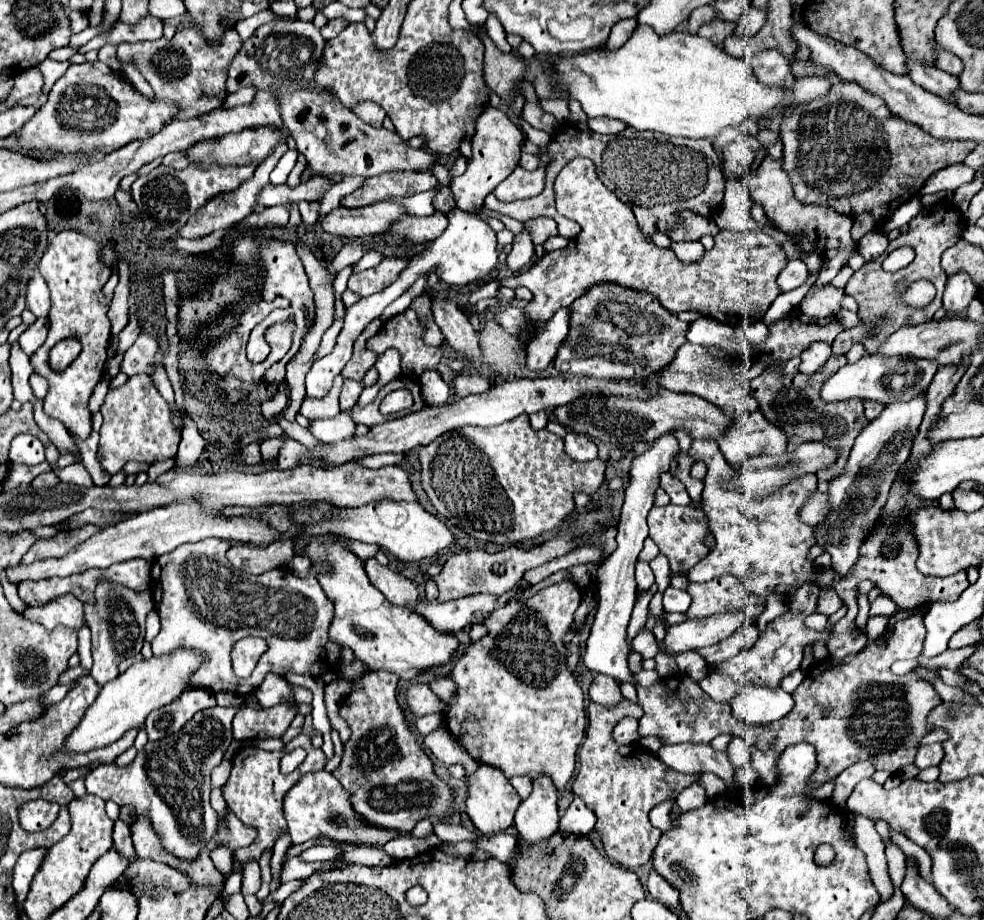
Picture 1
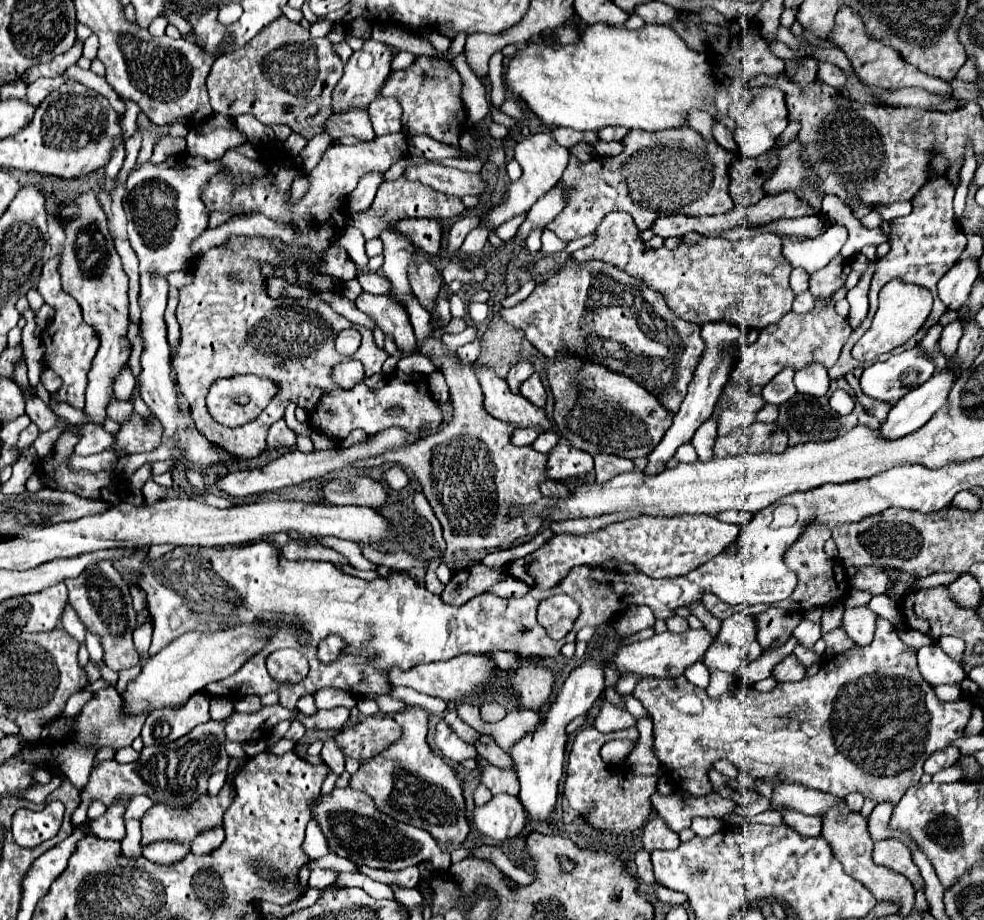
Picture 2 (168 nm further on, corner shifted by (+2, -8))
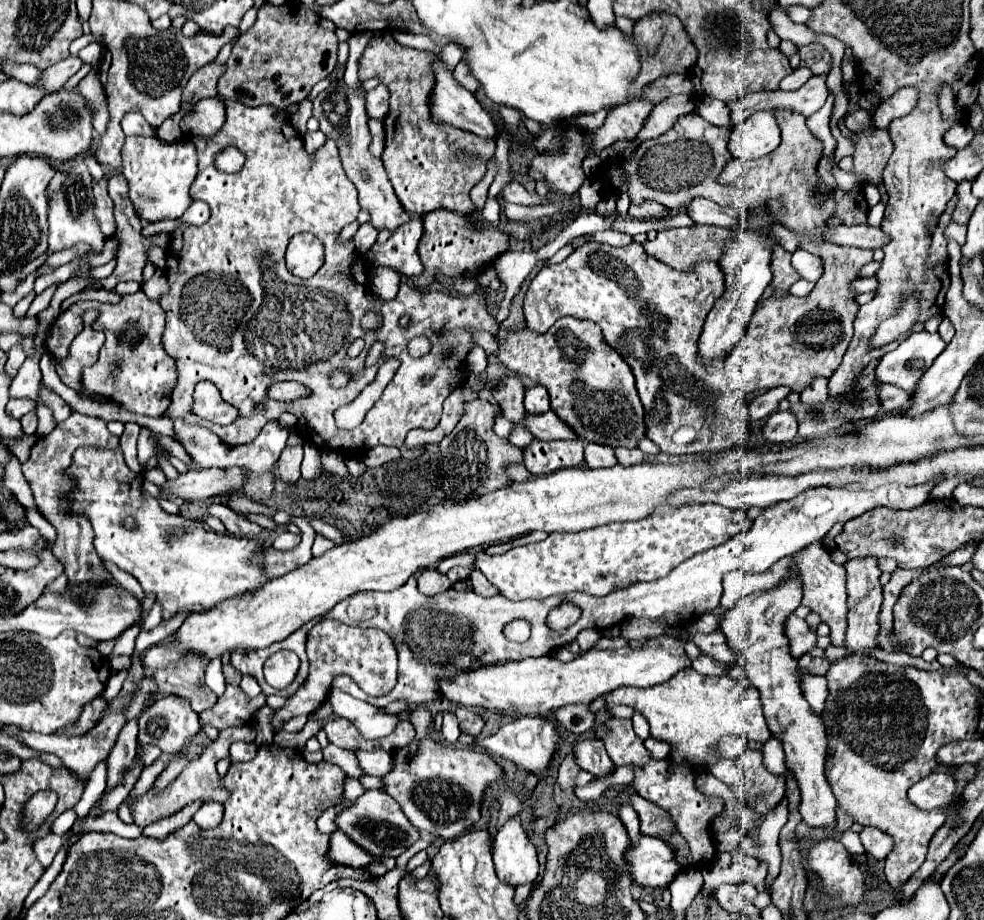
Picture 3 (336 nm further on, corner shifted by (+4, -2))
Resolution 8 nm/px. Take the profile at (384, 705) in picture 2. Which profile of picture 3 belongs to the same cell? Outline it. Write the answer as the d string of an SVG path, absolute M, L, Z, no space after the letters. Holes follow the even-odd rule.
M456 706L456 708L452 710L452 714L458 718L460 730L462 730L464 734L476 738L476 736L482 732L482 728L484 728L484 718L482 718L480 714L476 714L476 712L472 712L472 710L466 710L464 706Z

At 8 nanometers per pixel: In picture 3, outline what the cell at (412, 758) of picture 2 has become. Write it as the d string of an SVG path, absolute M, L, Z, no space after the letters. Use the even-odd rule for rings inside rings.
M424 704L412 708L408 718L416 728L416 738L392 754L392 770L382 776L382 790L400 804L402 812L418 830L426 830L444 840L454 840L466 830L472 830L480 820L482 794L490 782L500 778L502 770L488 754L438 744L430 736L432 712Z

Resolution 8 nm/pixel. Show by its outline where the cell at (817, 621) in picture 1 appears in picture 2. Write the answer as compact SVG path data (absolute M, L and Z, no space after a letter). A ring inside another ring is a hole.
M790 638L784 646L764 652L758 660L750 662L750 664L744 666L742 670L738 670L734 676L738 678L738 682L742 682L742 684L746 684L746 686L752 686L754 682L768 678L768 676L772 674L774 666L776 666L780 660L784 660L788 654L792 654L792 650L794 650L796 644L798 644L798 640L796 640L796 638Z

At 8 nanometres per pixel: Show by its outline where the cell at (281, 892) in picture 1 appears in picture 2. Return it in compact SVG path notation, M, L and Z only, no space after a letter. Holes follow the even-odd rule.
M314 868L308 880L308 888L326 888L332 886L338 878L338 872L334 870L322 870L322 868Z

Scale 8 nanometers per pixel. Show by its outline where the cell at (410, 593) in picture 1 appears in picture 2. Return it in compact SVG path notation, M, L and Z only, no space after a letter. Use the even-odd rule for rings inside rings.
M290 540L284 548L282 548L284 558L288 560L328 560L328 562L348 562L342 554L324 548L324 546L304 546L298 544L296 540Z

